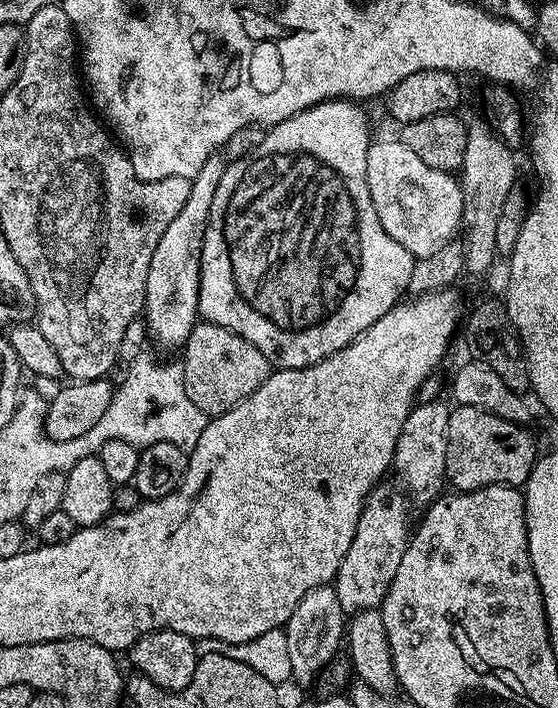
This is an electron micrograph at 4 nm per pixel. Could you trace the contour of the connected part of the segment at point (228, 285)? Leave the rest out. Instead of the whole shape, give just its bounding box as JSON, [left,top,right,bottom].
[200,98,414,369]

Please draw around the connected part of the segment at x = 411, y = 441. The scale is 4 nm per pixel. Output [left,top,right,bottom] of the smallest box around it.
[394,399,450,506]

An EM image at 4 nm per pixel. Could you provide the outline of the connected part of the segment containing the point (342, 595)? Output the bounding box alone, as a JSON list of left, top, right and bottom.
[334,487,410,614]

